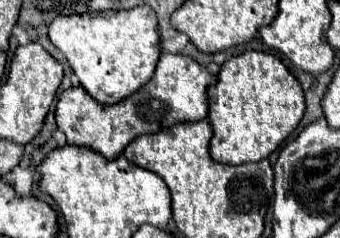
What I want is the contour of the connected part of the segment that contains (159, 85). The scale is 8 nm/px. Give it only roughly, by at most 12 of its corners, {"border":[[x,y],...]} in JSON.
{"border":[[162,53],[116,105],[70,87],[56,105],[68,145],[106,159],[130,139],[208,115],[202,65]]}

